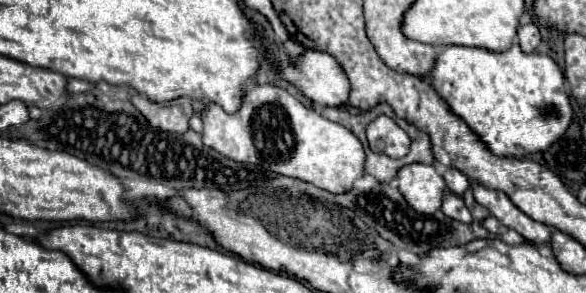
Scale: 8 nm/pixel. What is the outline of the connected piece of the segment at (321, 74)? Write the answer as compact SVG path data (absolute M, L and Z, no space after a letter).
M307 50L307 54L299 56L295 70L291 70L291 66L283 64L281 66L281 74L285 80L289 80L299 92L303 92L305 98L309 98L311 102L315 102L317 106L333 106L333 108L343 108L347 106L347 98L349 98L349 78L345 74L345 70L341 68L341 64L327 52L321 50Z

